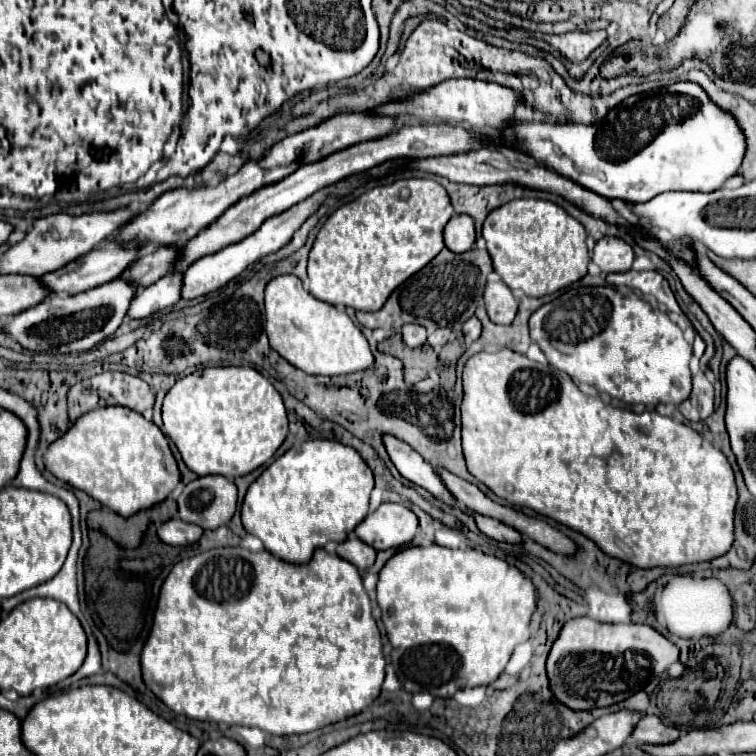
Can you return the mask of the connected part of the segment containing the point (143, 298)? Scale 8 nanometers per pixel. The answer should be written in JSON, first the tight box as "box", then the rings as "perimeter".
{"box":[128,274,184,318],"perimeter":[[[166,274],[152,286],[140,290],[130,304],[128,316],[130,318],[146,318],[150,314],[156,314],[158,310],[178,304],[180,290],[182,290],[182,278],[184,278],[182,274]]]}

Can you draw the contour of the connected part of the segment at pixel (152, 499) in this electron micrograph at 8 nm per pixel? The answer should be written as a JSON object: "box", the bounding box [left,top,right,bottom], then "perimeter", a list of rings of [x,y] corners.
{"box":[44,406,182,518],"perimeter":[[[106,406],[104,410],[92,410],[78,418],[76,426],[48,448],[44,460],[56,478],[84,490],[124,518],[164,502],[182,482],[180,470],[172,472],[166,466],[178,462],[162,430],[142,414],[124,410],[122,406]]]}

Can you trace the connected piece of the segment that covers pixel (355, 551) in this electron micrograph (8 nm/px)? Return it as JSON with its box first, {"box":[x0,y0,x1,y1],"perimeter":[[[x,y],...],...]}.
{"box":[336,538,376,571],"perimeter":[[[348,538],[346,542],[340,542],[336,554],[340,558],[352,562],[354,566],[358,566],[359,571],[370,568],[376,558],[376,550],[372,546],[368,546],[366,542],[362,542],[360,538]]]}

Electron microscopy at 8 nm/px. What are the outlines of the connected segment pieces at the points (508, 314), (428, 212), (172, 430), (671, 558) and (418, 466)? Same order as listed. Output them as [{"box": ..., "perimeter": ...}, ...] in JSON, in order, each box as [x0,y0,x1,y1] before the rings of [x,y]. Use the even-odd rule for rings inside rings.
[{"box":[484,282,518,324],"perimeter":[[[488,282],[484,290],[486,310],[494,324],[510,324],[518,310],[518,300],[504,282]]]},{"box":[310,178,454,312],"perimeter":[[[401,178],[386,186],[376,186],[356,200],[342,204],[320,228],[310,250],[310,294],[334,306],[342,304],[364,312],[380,310],[380,306],[388,300],[388,294],[392,294],[400,282],[406,282],[412,274],[416,274],[416,270],[422,270],[444,248],[442,230],[452,214],[454,210],[448,192],[430,178]]]},{"box":[162,366,288,478],"perimeter":[[[226,366],[226,368],[204,368],[182,380],[178,380],[164,398],[162,406],[164,432],[178,446],[186,466],[198,476],[220,474],[226,478],[244,476],[264,462],[282,446],[288,434],[288,414],[278,390],[258,370],[248,366]]]},{"box":[462,348,738,568],"perimeter":[[[502,348],[494,354],[478,352],[464,366],[462,448],[464,448],[470,474],[476,476],[480,482],[484,482],[498,498],[506,500],[508,504],[532,508],[534,512],[548,516],[584,534],[586,538],[596,542],[604,554],[618,558],[622,562],[628,562],[636,568],[658,568],[658,566],[674,568],[674,566],[684,566],[684,564],[708,562],[712,558],[718,558],[720,554],[726,554],[734,542],[734,512],[736,512],[736,502],[738,502],[738,490],[736,490],[732,466],[722,454],[722,450],[714,448],[690,426],[676,422],[672,418],[660,416],[656,410],[646,410],[642,414],[636,414],[628,408],[606,404],[600,396],[586,396],[578,390],[578,386],[572,380],[556,372],[552,366],[532,362],[526,356],[512,352],[508,348]]]},{"box":[384,434,454,504],"perimeter":[[[384,434],[384,446],[386,446],[386,452],[388,452],[392,464],[406,480],[426,488],[436,498],[442,498],[444,502],[454,504],[454,498],[448,494],[440,476],[416,450],[412,450],[406,442],[400,442],[398,438],[392,438],[388,434]]]}]

